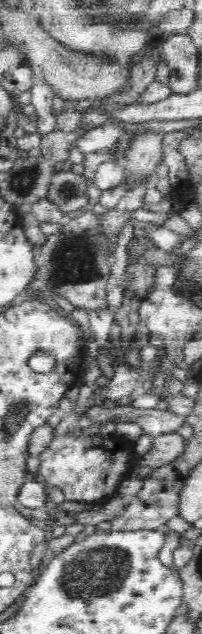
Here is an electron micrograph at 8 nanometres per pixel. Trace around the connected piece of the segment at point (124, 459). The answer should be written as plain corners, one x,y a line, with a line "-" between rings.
66,434
62,436
54,436
54,439
50,441
50,445
44,449
44,452
40,453
38,457
38,474
44,477
44,480
52,486
56,488
60,488
62,493
64,494
64,501
68,501
68,503
80,503
80,505
103,505
106,504
107,501
114,495
117,495
117,489
123,479
126,479
134,467
138,464
138,459
140,459
139,455
136,454
134,450
135,442
130,441
128,439
124,439
124,437
120,437
120,435
112,434
112,435
104,435
104,437
100,437
100,435
71,435

